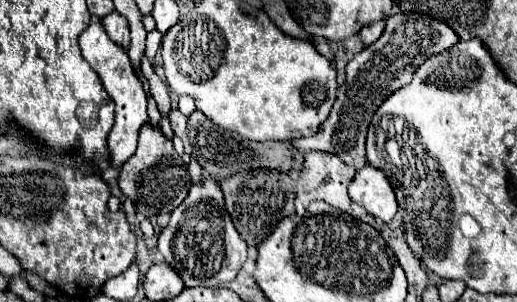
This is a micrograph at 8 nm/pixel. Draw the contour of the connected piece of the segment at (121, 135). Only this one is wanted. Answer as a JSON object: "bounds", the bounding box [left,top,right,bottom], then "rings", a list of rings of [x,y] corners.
{"bounds":[79,18,149,168],"rings":[[[97,18],[79,36],[79,46],[81,46],[83,58],[97,72],[97,76],[103,82],[103,88],[107,90],[109,98],[115,102],[115,124],[113,124],[113,128],[109,132],[107,144],[109,144],[109,150],[111,150],[111,166],[119,168],[127,158],[133,156],[133,152],[137,148],[139,128],[141,128],[141,124],[145,124],[149,120],[149,116],[147,116],[147,92],[145,92],[141,80],[133,72],[127,50],[121,48],[119,44],[115,44],[105,34],[105,30],[103,30],[103,26],[101,26],[101,22]]]}

